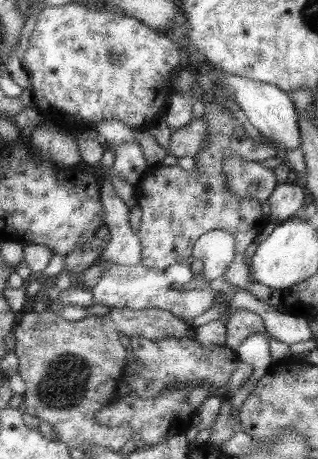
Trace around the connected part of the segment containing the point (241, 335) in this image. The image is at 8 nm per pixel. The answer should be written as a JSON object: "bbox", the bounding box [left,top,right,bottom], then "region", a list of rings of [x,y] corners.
{"bbox":[221,308,264,351],"region":[[[240,308],[235,309],[228,316],[228,320],[221,325],[225,331],[225,339],[223,346],[230,351],[235,351],[235,348],[249,335],[262,334],[264,325],[262,319],[253,312],[246,312]]]}

